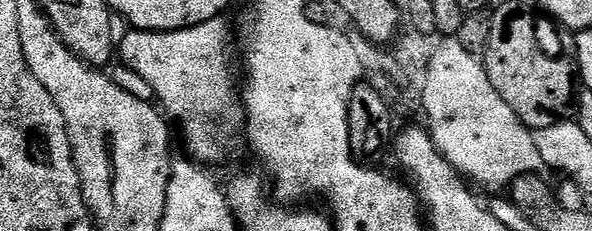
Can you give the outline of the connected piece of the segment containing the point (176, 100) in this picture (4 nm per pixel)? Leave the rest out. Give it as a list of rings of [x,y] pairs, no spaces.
[[[219,17],[175,31],[130,29],[123,39],[121,36],[116,47],[120,59],[122,55],[123,65],[132,74],[139,75],[154,90],[153,98],[160,104],[161,110],[171,120],[179,119],[182,122],[182,131],[186,134],[187,145],[190,146],[189,158],[203,165],[236,159],[243,153],[246,145],[246,110],[241,100],[239,80],[238,83],[234,80],[234,35],[224,20],[225,18]]]

